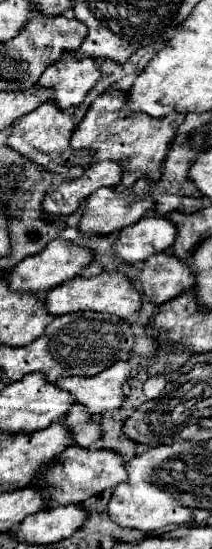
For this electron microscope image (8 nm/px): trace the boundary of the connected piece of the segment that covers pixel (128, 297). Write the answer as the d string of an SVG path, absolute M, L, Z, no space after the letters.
M103 272L99 276L93 276L93 278L73 278L73 280L67 280L63 282L61 286L49 290L45 296L43 296L43 304L47 306L47 312L53 314L53 316L63 316L63 314L75 314L75 312L85 312L85 310L91 310L91 312L101 312L101 314L111 314L111 316L117 316L117 318L131 318L131 314L135 314L141 306L141 296L139 292L133 288L131 280L125 278L123 274L117 274L117 272Z

